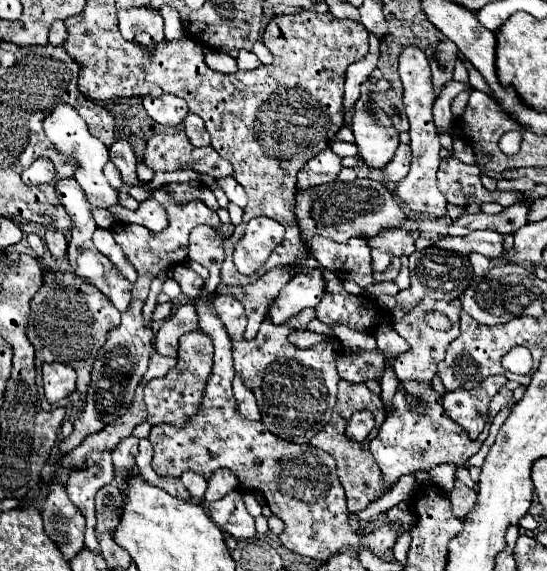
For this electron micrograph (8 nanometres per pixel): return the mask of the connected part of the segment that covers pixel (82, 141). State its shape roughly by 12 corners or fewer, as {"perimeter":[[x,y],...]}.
{"perimeter":[[58,104],[44,132],[78,158],[76,182],[92,208],[120,204],[102,174],[108,148],[72,106]]}

